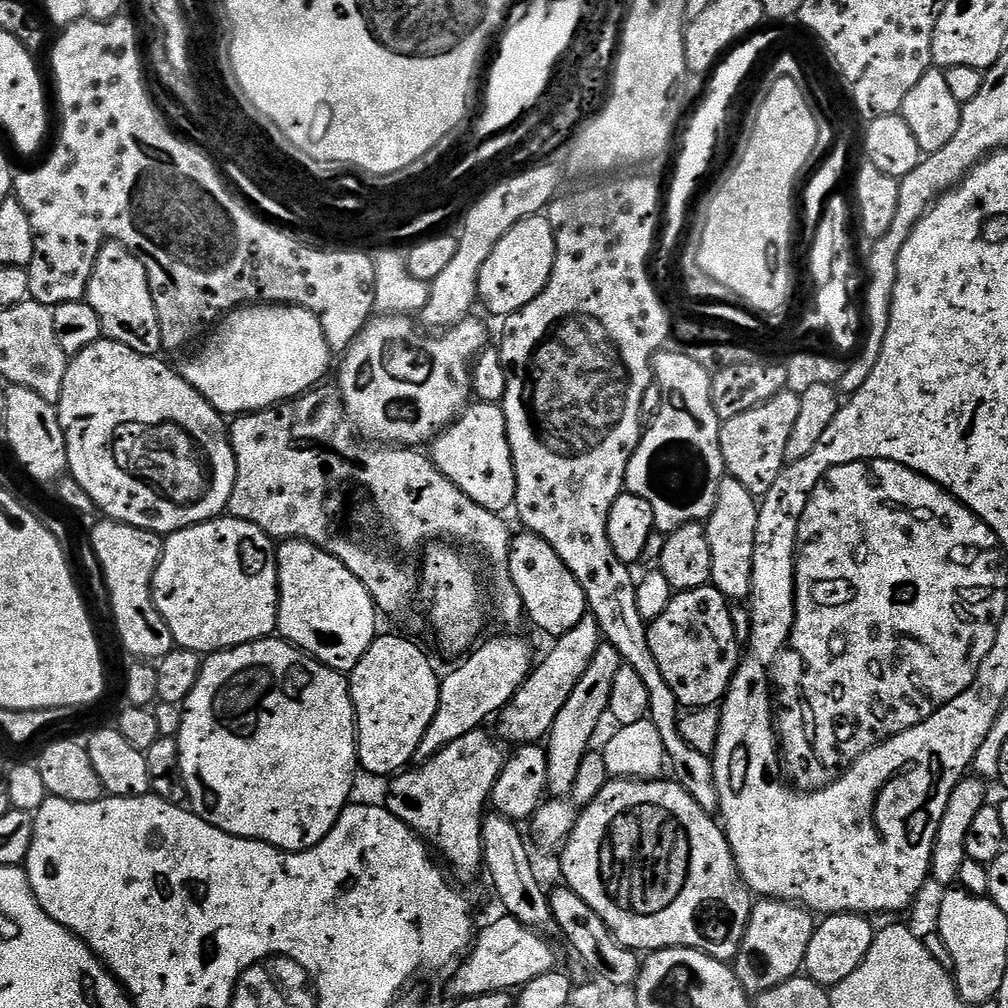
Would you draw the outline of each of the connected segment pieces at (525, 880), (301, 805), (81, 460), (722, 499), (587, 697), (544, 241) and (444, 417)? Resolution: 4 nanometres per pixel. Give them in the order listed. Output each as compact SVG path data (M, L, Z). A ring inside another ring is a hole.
M499 814L485 815L482 826L483 867L486 869L486 876L488 872L496 887L496 896L504 907L503 911L528 928L548 934L548 931L556 928L556 920L552 917L552 902L546 888L544 892L536 877L536 868L532 865L532 856L528 853L528 844L524 841L520 828L517 821L508 820Z
M283 638L255 640L237 648L226 648L223 652L211 653L204 660L198 683L190 690L190 698L182 705L184 717L180 727L180 769L188 791L187 803L191 811L200 816L210 826L231 836L241 836L247 840L261 840L283 852L305 852L307 848L318 846L330 834L330 830L340 820L340 815L353 799L352 787L356 784L358 757L356 754L356 711L352 705L352 695L343 672L335 672L320 664L313 656L301 652Z
M107 338L95 340L90 346L86 346L86 350L82 350L77 356L69 359L66 378L62 382L58 411L60 425L66 438L68 472L71 479L76 480L78 486L82 486L82 490L86 490L86 494L90 494L93 505L97 509L101 508L104 511L101 513L107 519L117 520L147 532L155 532L157 536L164 538L170 532L177 532L183 528L189 528L207 520L215 520L225 515L236 481L236 459L230 439L230 428L225 417L216 411L214 405L202 396L198 389L191 388L188 381L177 369L175 372L170 365L163 364L162 361L160 356L138 354L138 350L130 350L130 346L122 346Z
M725 475L724 481L718 486L718 502L706 522L708 541L710 542L710 562L712 563L711 583L722 595L732 602L744 602L752 595L752 559L754 558L754 542L758 534L758 514L760 506L757 497L742 486L730 475Z
M606 642L598 646L598 654L590 658L590 667L582 674L582 682L574 686L570 698L566 698L566 706L558 710L558 718L554 718L554 726L546 737L548 753L548 792L556 798L571 797L572 788L580 773L584 755L593 747L592 739L596 736L596 727L600 719L605 719L608 711L610 690L614 686L614 678L621 666L618 650Z
M547 215L528 216L518 222L490 250L490 258L486 258L486 266L482 266L482 274L478 274L478 300L485 304L497 318L503 318L522 310L546 286L552 273L556 243L554 230L550 226Z
M381 315L369 322L360 331L359 338L343 353L338 391L344 399L348 419L365 441L379 442L384 446L424 446L469 407L473 395L472 366L476 357L490 344L487 326L480 320L469 318L459 320L443 334L425 334L412 323L406 316Z

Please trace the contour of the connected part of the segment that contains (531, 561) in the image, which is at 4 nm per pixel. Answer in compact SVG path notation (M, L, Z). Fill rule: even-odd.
M527 530L521 533L521 536L519 533L512 541L506 574L511 577L518 594L522 594L527 619L532 619L546 635L558 638L566 634L566 630L578 626L578 622L582 622L582 618L589 615L586 594L578 578L574 578L562 558L558 558L550 542Z

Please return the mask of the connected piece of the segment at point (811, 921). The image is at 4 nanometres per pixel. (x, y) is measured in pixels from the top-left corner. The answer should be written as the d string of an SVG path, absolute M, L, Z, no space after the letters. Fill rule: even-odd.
M757 899L734 961L734 971L744 991L759 994L801 975L806 946L810 946L816 925L813 913L798 904L789 904L787 900Z

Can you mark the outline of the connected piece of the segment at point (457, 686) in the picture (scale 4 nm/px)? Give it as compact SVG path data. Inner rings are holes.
M498 636L494 640L487 640L473 647L457 663L461 664L448 677L445 675L441 679L438 710L418 746L417 761L434 758L443 748L450 746L450 742L481 727L485 723L483 720L490 719L492 715L493 719L503 712L516 691L528 681L534 667L531 646L520 636Z

